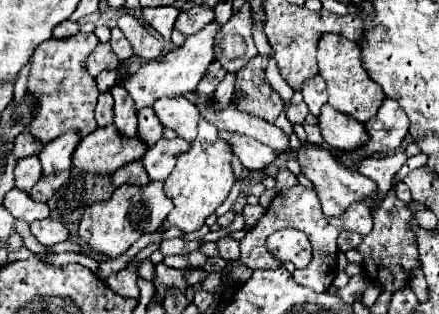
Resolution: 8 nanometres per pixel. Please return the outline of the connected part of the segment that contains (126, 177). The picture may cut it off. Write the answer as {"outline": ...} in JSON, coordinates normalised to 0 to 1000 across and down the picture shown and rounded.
{"outline":[[[317,510],[308,516],[294,516],[289,529],[271,535],[257,561],[253,561],[253,580],[262,599],[271,599],[276,586],[298,586],[298,592],[335,592],[339,580],[339,561],[326,535],[326,522]]]}

